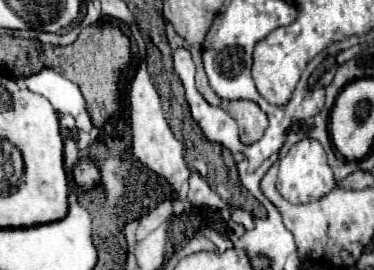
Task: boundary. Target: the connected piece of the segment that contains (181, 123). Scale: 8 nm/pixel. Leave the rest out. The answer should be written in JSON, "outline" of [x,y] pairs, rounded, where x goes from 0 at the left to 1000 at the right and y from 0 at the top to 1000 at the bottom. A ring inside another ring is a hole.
{"outline":[[[425,159],[425,174],[414,167],[404,204],[393,211],[393,241],[398,241],[398,270],[404,270],[404,293],[409,293],[409,315],[420,322],[425,337],[425,359],[430,381],[436,381],[436,426],[463,485],[465,507],[473,507],[476,522],[484,522],[492,537],[492,589],[503,615],[503,626],[516,641],[532,641],[543,652],[543,663],[553,670],[553,685],[561,685],[570,700],[580,700],[586,685],[596,685],[612,656],[618,663],[639,663],[639,648],[628,615],[607,619],[599,607],[594,581],[594,541],[575,526],[559,526],[543,500],[543,489],[532,474],[524,448],[513,437],[505,393],[495,370],[495,337],[479,285],[468,278],[463,263],[463,241],[457,241],[457,189],[447,181],[441,159]],[[425,174],[436,174],[436,204],[441,204],[441,233],[447,233],[447,256],[457,263],[441,263],[441,233],[436,233],[436,204],[425,189]]]}

